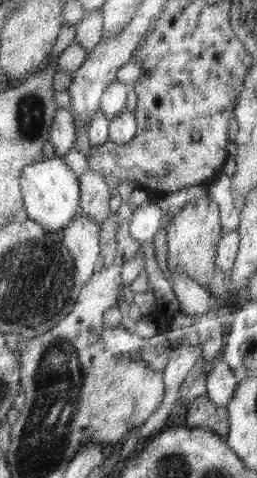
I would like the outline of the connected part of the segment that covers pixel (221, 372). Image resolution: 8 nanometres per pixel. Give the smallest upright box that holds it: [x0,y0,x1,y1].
[207,353,240,408]

